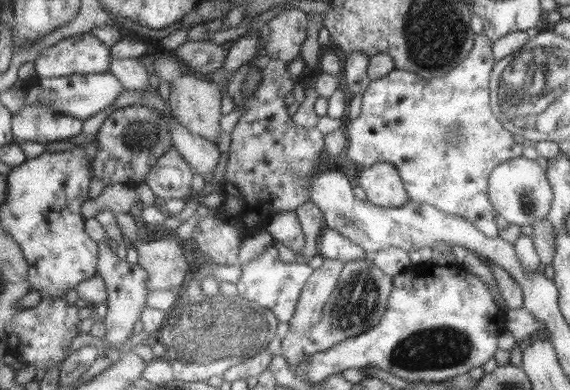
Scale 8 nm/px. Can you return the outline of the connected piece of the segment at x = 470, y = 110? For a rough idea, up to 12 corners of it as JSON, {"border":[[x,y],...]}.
{"border":[[481,32],[437,78],[370,80],[344,163],[497,237],[489,174],[522,156]]}

